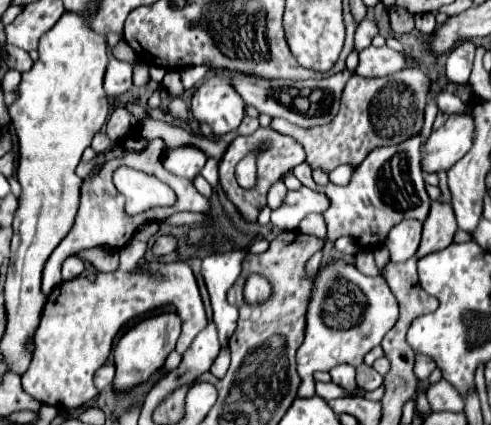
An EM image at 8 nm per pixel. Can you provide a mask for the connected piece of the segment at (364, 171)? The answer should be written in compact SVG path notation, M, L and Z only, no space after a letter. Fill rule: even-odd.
M413 135L407 141L391 147L377 147L371 151L361 165L355 167L351 183L345 187L337 187L335 183L327 183L325 187L317 185L311 177L311 167L301 163L295 167L295 177L309 189L321 191L329 197L331 205L323 213L327 221L327 239L335 243L339 237L353 237L361 249L375 251L383 247L389 231L403 219L419 219L425 221L429 213L431 199L425 191L425 183L421 177L421 153L419 153L421 135Z

